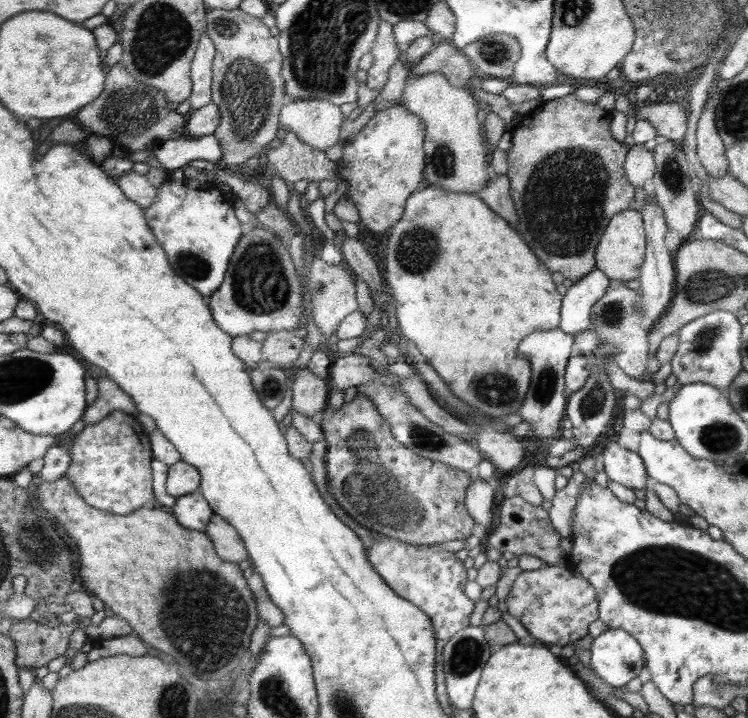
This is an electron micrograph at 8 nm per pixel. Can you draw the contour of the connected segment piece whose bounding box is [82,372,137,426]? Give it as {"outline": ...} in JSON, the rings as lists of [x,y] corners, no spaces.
{"outline":[[[103,372],[98,378],[98,396],[93,404],[85,408],[82,417],[84,425],[96,425],[100,420],[112,413],[112,410],[136,417],[137,409],[132,400],[124,390],[118,388],[110,378]]]}

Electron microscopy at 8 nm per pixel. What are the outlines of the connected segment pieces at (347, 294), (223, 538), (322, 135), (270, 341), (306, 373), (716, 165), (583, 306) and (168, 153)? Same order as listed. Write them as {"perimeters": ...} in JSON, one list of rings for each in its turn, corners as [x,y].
{"perimeters":[[[[315,257],[310,266],[310,280],[308,280],[308,294],[310,294],[310,306],[312,306],[312,322],[318,326],[323,340],[332,338],[336,334],[338,325],[346,318],[347,314],[358,311],[355,282],[351,271],[342,262],[331,265],[324,260]]],[[[212,514],[212,518],[210,518],[204,532],[211,538],[214,550],[220,558],[235,563],[248,559],[248,552],[240,534],[234,526],[230,526],[218,514]]],[[[289,100],[280,109],[280,124],[286,130],[294,132],[298,139],[306,141],[309,146],[325,152],[340,142],[340,126],[344,124],[344,120],[353,121],[362,111],[361,107],[358,106],[349,116],[344,116],[339,106],[328,102],[328,100]]],[[[276,330],[268,332],[262,342],[263,360],[269,361],[274,366],[289,368],[298,360],[304,348],[304,341],[293,331]]],[[[307,368],[296,372],[291,382],[293,398],[291,408],[306,417],[313,417],[324,410],[329,398],[326,380],[318,378]]],[[[708,102],[702,109],[701,116],[696,124],[696,151],[702,167],[708,171],[713,178],[721,178],[729,173],[725,147],[723,140],[718,135],[716,126],[716,115],[714,116],[716,104]]],[[[595,269],[570,285],[561,302],[560,329],[573,335],[590,329],[592,305],[604,296],[611,282],[604,272]]],[[[213,134],[204,137],[183,136],[154,145],[152,152],[156,160],[169,174],[189,165],[191,161],[204,160],[219,164],[223,156],[219,140]]]]}

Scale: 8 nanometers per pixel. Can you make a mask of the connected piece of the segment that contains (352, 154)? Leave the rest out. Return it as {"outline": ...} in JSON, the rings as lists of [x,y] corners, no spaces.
{"outline":[[[399,103],[386,108],[386,110],[377,110],[358,134],[351,141],[344,143],[342,158],[336,163],[339,169],[338,175],[347,181],[346,195],[356,206],[360,221],[366,225],[370,232],[382,234],[394,226],[404,215],[404,204],[406,204],[408,196],[418,188],[418,184],[425,178],[423,176],[426,158],[423,150],[424,138],[424,120]]]}

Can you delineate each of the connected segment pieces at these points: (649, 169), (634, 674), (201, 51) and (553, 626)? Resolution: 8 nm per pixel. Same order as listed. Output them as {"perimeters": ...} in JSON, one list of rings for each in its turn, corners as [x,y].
{"perimeters":[[[[634,145],[628,150],[623,168],[627,182],[635,190],[652,179],[656,171],[653,154],[645,150],[643,145]]],[[[609,627],[594,637],[589,650],[591,667],[610,687],[618,689],[639,678],[645,665],[645,653],[632,634]]],[[[204,32],[200,36],[195,50],[195,57],[191,62],[192,90],[189,96],[193,110],[202,108],[211,101],[212,65],[215,55],[215,46],[212,38]]],[[[546,565],[536,570],[522,571],[512,585],[505,599],[508,613],[520,620],[522,626],[538,641],[543,641],[548,647],[551,645],[565,645],[576,643],[589,632],[589,625],[599,619],[599,600],[594,587],[580,576],[574,575],[571,566]]]]}

